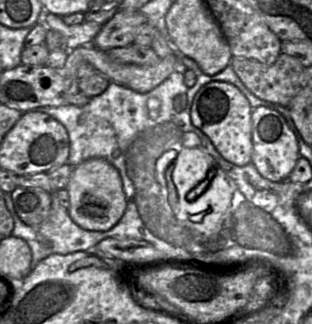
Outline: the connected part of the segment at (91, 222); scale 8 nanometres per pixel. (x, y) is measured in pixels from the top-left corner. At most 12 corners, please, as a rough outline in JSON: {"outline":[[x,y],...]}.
{"outline":[[93,158],[73,168],[68,213],[112,229],[127,200],[118,170]]}

